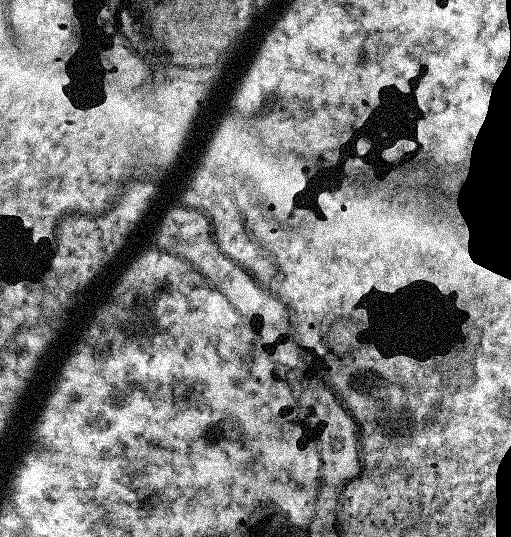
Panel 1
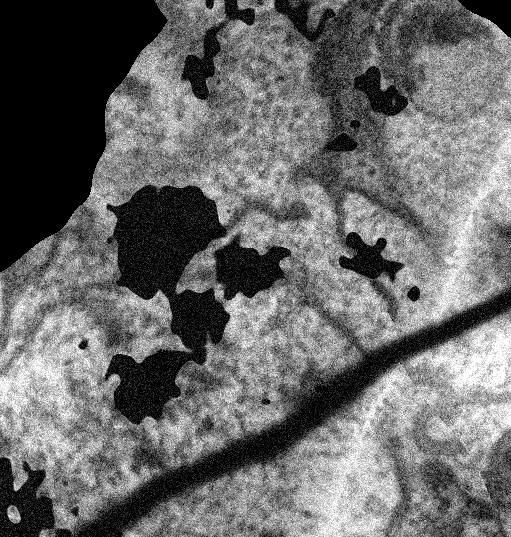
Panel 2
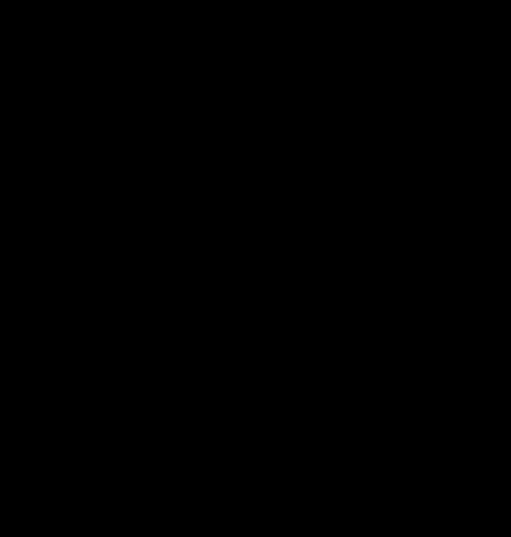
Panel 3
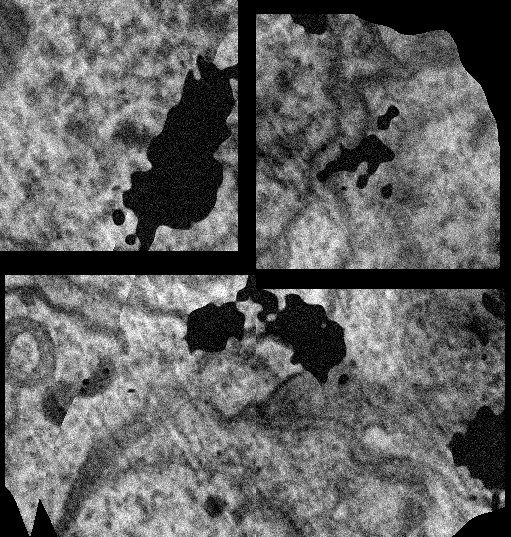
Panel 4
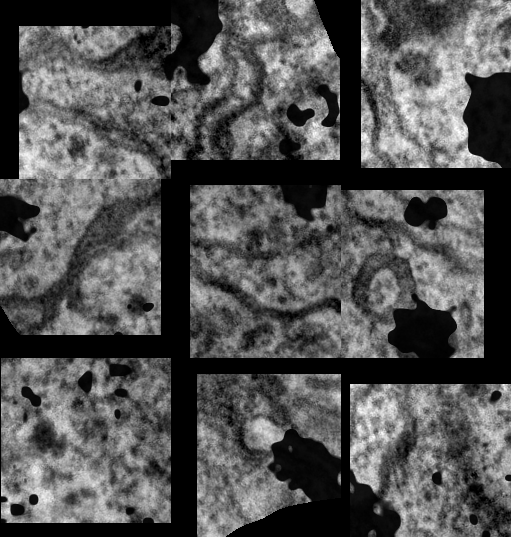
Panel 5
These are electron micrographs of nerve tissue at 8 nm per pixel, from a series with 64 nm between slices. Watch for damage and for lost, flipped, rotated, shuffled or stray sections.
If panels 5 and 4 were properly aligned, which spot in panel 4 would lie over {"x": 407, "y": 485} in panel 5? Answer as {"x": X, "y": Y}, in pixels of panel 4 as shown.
{"x": 352, "y": 307}

